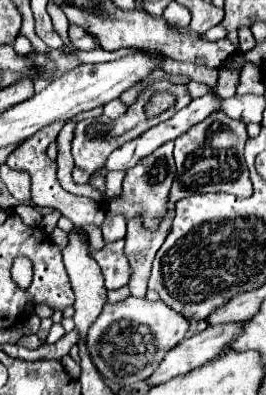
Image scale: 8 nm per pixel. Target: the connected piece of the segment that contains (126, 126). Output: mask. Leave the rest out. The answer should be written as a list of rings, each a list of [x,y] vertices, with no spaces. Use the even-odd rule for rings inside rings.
[[[158,80],[156,84],[150,84],[148,88],[144,88],[144,90],[140,92],[140,96],[136,98],[136,102],[134,102],[132,106],[128,106],[128,110],[124,112],[124,116],[120,116],[120,118],[116,118],[116,120],[108,120],[106,116],[100,116],[100,118],[86,118],[86,120],[78,122],[72,140],[74,164],[76,164],[78,168],[90,172],[90,174],[98,172],[98,170],[104,166],[106,158],[112,154],[112,150],[120,148],[122,144],[134,140],[134,138],[138,138],[138,136],[142,136],[148,128],[152,128],[152,126],[156,126],[156,124],[170,119],[180,108],[184,108],[188,102],[190,102],[190,94],[186,92],[186,88],[184,88],[182,84],[174,84],[174,82],[170,82],[170,80]],[[160,90],[174,92],[176,98],[178,98],[178,102],[176,102],[176,106],[163,112],[160,116],[148,118],[148,116],[144,114],[144,104],[150,100],[150,96],[152,96],[154,92],[160,92]]]

